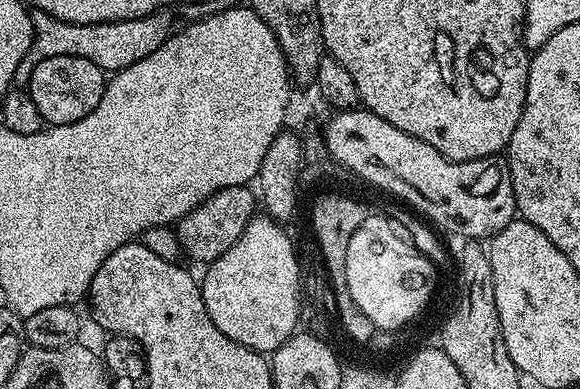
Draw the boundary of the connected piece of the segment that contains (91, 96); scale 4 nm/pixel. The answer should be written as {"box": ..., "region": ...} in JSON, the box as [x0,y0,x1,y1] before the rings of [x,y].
{"box":[26,56,106,126],"region":[[[50,56],[50,60],[42,60],[42,64],[34,68],[26,89],[45,123],[48,126],[61,126],[74,124],[74,120],[82,120],[82,116],[90,116],[90,112],[98,108],[98,100],[102,100],[105,85],[106,74],[98,68],[98,64],[90,64],[90,60],[82,60],[82,56]]]}

